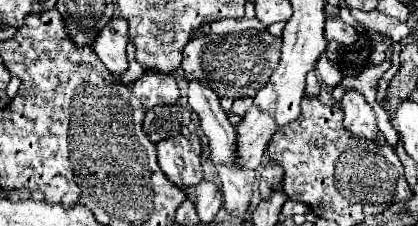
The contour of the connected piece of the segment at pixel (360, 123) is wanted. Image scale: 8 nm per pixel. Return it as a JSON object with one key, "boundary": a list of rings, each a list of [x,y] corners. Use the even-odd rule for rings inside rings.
{"boundary":[[[346,90],[344,98],[340,100],[342,110],[346,114],[344,126],[358,138],[376,138],[378,126],[376,126],[376,116],[364,96],[356,90]]]}

